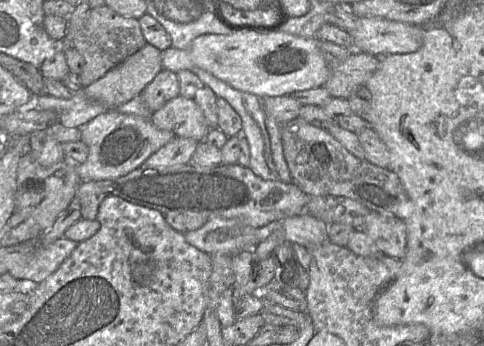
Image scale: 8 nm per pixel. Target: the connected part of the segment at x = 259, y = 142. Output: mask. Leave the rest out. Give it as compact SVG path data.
M195 68L190 71L193 72L204 85L208 86L217 98L225 99L240 116L242 120L242 135L246 138L250 147L249 168L264 180L279 180L279 174L272 158L271 143L265 125L265 114L261 99L251 93L234 89L204 69Z

